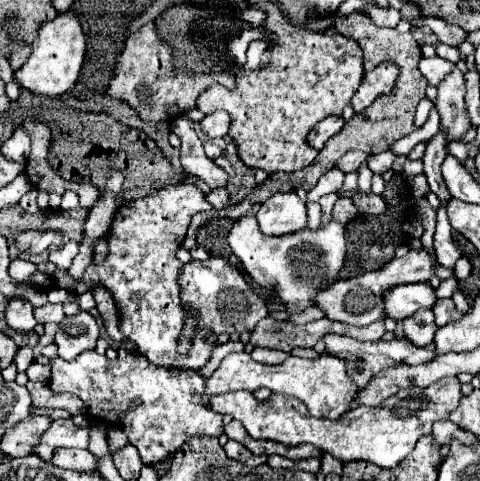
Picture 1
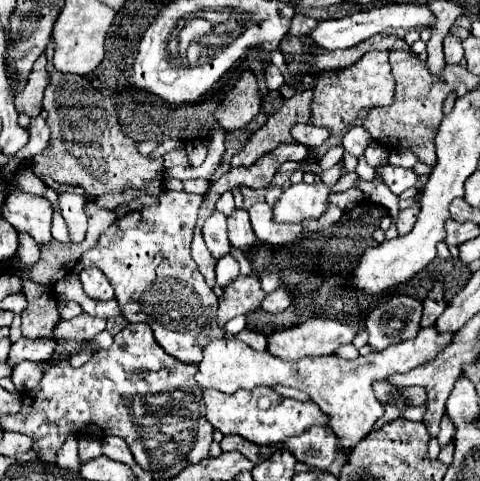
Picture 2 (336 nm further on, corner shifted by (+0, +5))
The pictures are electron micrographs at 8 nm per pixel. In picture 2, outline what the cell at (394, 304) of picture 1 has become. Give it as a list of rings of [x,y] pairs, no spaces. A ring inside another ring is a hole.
[[[314,317],[306,323],[300,323],[296,327],[276,331],[268,337],[268,353],[274,357],[280,357],[284,361],[296,361],[304,357],[320,357],[320,355],[334,355],[338,345],[352,343],[354,339],[354,325],[348,321],[338,321],[338,319],[326,319],[326,317]]]

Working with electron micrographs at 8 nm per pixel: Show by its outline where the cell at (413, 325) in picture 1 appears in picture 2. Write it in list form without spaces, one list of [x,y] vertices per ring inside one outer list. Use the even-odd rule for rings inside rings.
[[[406,295],[390,297],[366,317],[368,347],[372,351],[382,351],[388,345],[416,337],[420,331],[420,317],[420,301]]]

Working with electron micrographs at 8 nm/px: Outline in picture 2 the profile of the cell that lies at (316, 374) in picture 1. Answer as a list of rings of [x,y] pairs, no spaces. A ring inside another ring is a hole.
[[[434,327],[420,329],[414,339],[390,345],[380,353],[370,353],[366,357],[356,357],[352,361],[342,359],[338,355],[326,357],[306,357],[300,361],[280,361],[266,351],[254,351],[248,345],[236,339],[216,339],[204,347],[204,359],[198,365],[196,381],[204,389],[212,387],[222,393],[236,393],[238,389],[254,389],[254,387],[294,387],[310,395],[310,399],[328,415],[328,429],[336,435],[338,445],[342,449],[354,449],[374,427],[374,423],[384,415],[384,407],[372,395],[372,383],[390,377],[392,373],[406,373],[414,367],[434,361],[438,353],[442,353],[452,335],[438,333]]]

